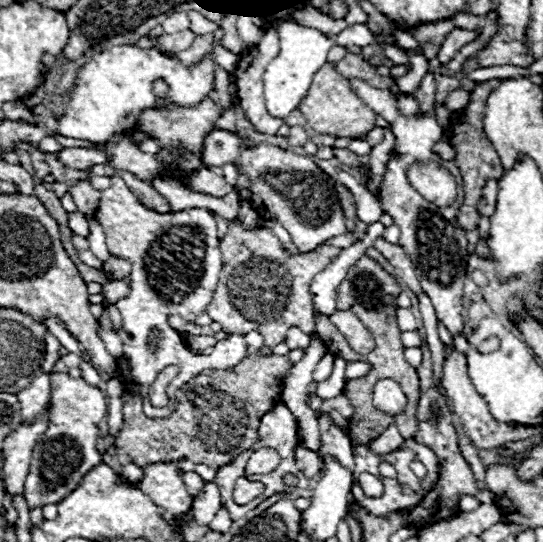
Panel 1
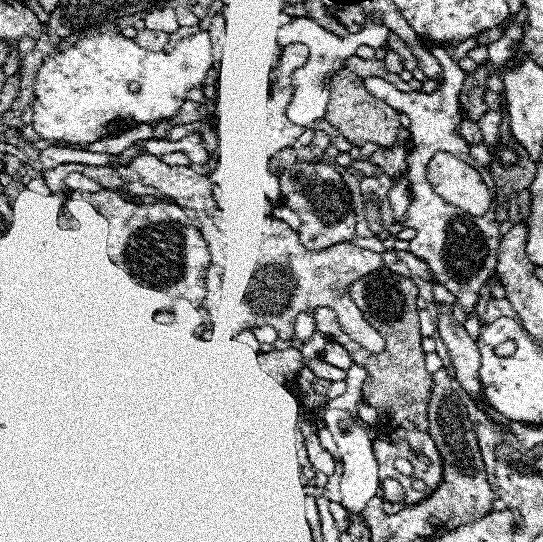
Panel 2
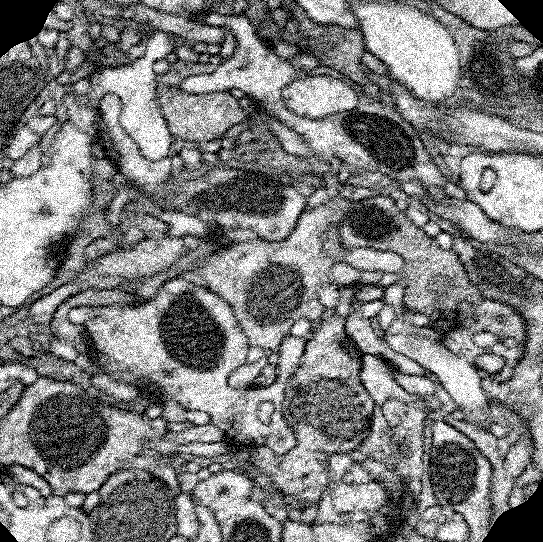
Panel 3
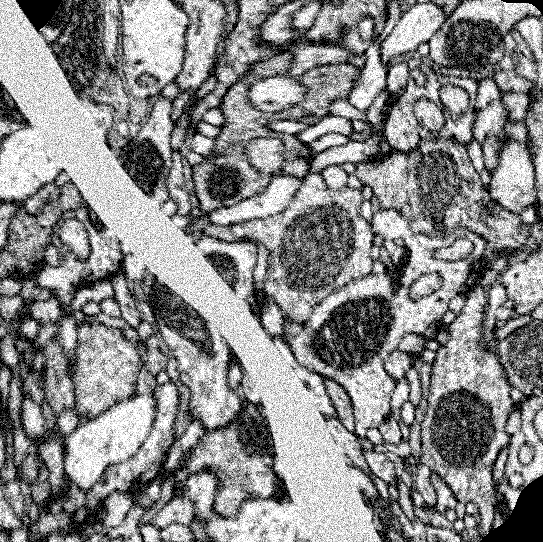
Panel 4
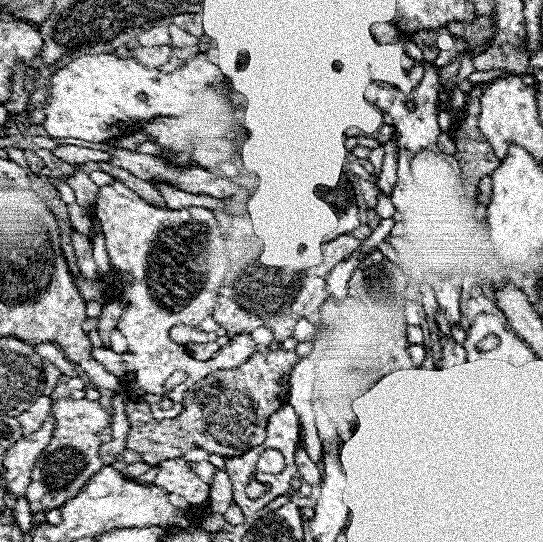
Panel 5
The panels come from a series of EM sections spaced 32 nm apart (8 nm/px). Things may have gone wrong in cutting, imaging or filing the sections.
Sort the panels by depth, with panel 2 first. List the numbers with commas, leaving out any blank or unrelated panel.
2, 3, 5, 1, 4

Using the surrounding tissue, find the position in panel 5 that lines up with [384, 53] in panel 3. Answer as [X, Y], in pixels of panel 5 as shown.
[500, 189]

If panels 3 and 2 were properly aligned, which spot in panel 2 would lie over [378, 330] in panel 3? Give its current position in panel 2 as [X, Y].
[325, 395]

